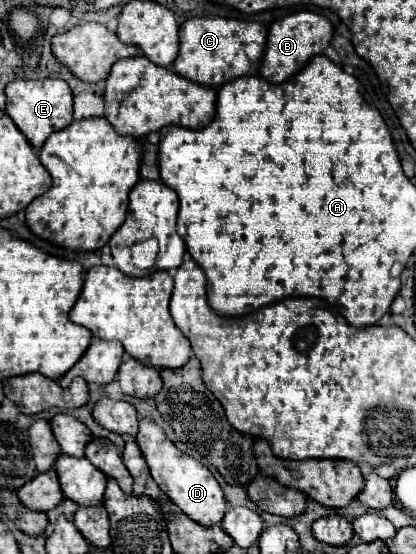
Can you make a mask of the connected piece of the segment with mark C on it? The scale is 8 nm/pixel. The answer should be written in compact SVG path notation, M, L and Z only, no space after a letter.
M190 17L180 27L180 53L172 69L188 81L206 85L210 89L218 89L220 85L232 79L258 75L256 63L252 63L244 51L248 43L264 45L266 27L254 21L238 21L238 19L222 19L222 17Z

